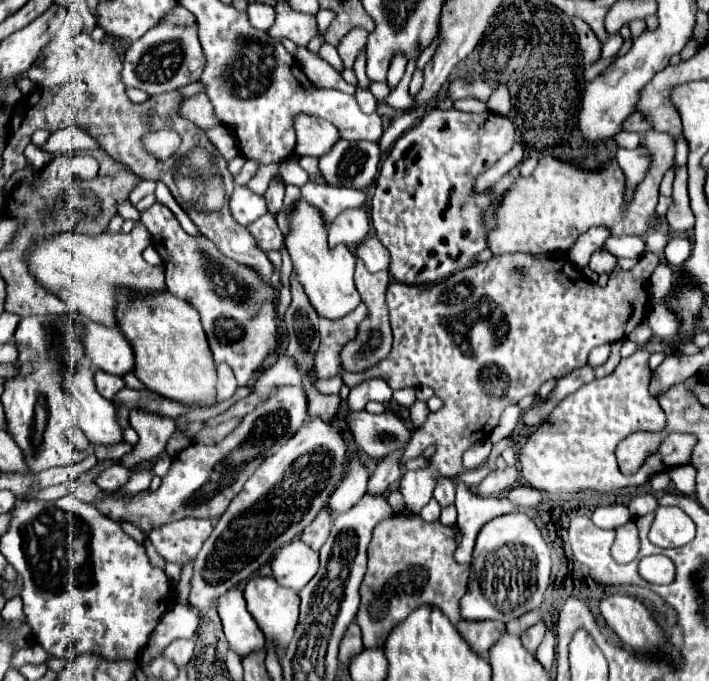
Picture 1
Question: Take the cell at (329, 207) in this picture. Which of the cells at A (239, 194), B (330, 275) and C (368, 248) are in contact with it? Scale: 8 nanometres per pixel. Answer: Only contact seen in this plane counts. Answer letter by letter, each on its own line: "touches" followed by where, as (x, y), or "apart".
A: apart
B: touches (316, 208)
C: apart

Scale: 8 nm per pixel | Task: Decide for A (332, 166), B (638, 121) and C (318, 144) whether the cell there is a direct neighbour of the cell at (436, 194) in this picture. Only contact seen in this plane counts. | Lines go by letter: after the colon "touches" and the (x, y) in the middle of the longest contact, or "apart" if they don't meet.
A: touches (377, 172)
B: apart
C: apart

